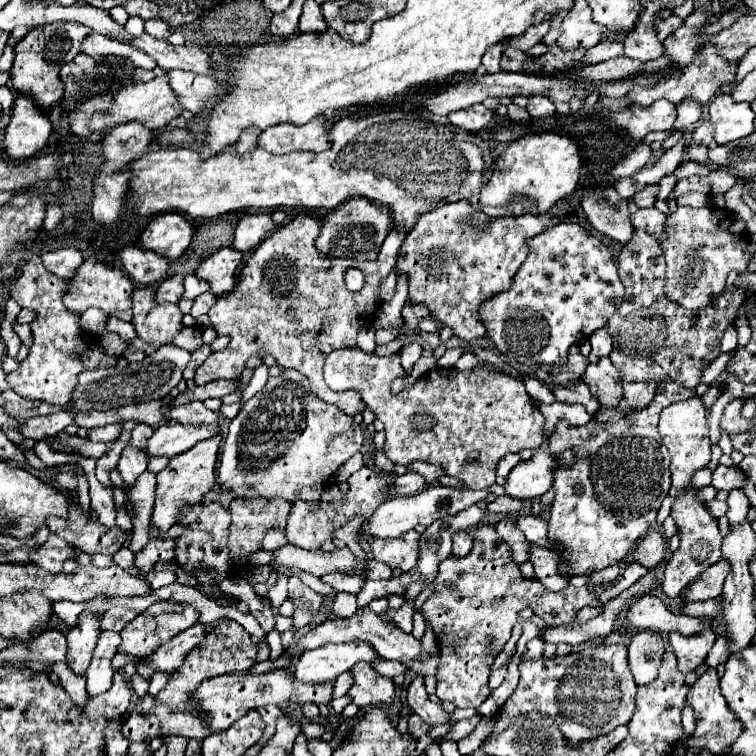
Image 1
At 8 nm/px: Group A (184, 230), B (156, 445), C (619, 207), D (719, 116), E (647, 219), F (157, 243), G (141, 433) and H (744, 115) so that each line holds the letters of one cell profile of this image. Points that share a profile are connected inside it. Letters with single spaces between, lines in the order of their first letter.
A F
B
C
D H
E
G

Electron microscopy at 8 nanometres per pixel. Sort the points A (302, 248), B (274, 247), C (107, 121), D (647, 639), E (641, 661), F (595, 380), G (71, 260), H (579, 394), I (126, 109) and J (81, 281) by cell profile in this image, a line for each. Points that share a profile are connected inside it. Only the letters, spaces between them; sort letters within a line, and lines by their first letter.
A B
C I
D E
F
G
H
J

